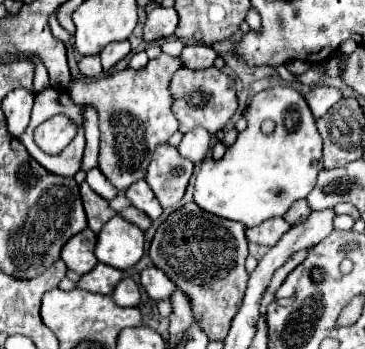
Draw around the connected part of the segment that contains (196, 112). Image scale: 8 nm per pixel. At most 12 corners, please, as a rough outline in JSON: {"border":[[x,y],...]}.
{"border":[[179,67],[169,83],[181,133],[213,135],[237,111],[233,81],[215,67]]}

